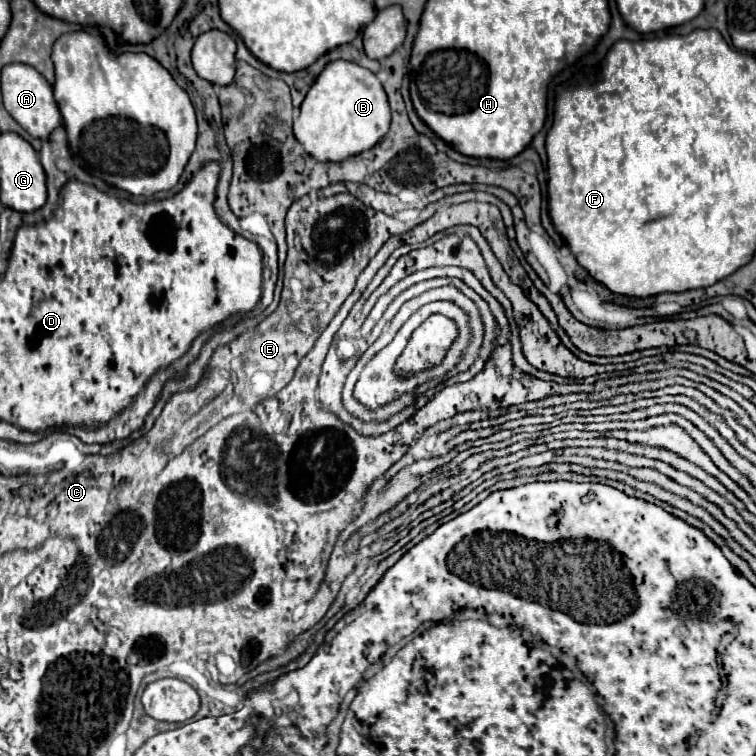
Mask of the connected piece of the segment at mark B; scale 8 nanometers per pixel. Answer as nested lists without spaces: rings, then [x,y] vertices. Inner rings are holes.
[[[335,60],[317,76],[305,96],[293,130],[301,146],[317,160],[343,160],[373,148],[389,130],[391,110],[377,76],[355,62]]]

